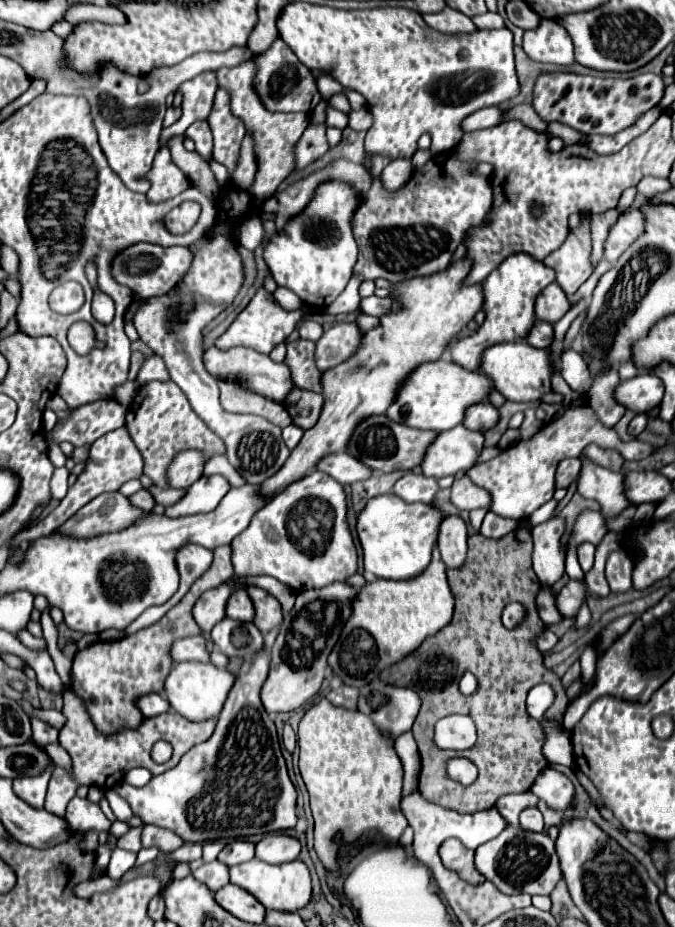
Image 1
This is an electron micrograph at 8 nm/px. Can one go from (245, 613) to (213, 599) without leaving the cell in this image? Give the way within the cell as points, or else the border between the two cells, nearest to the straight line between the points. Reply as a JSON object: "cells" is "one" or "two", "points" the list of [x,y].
{"cells":"two","points":[[226,616],[226,602],[229,600],[230,594],[233,593],[234,590],[238,590],[239,586]]}

